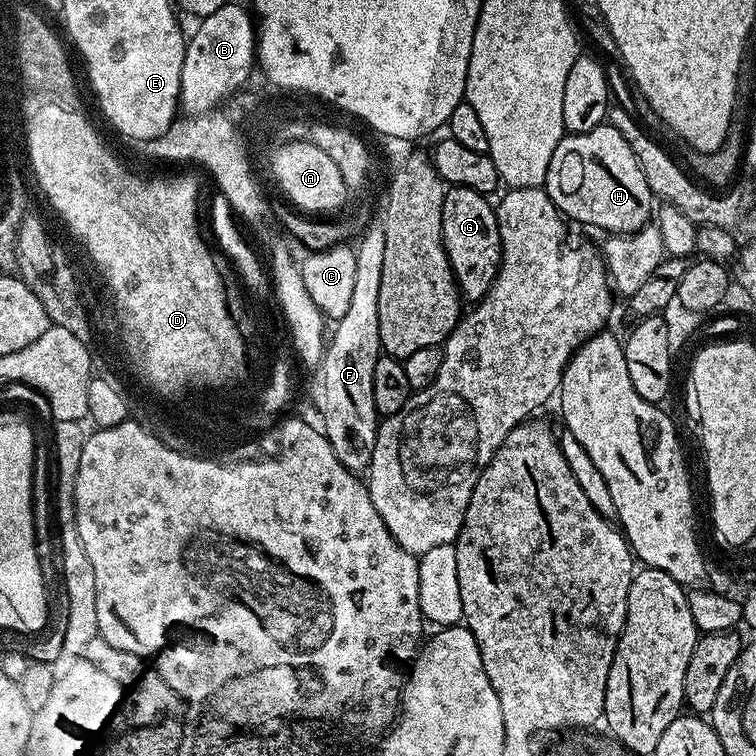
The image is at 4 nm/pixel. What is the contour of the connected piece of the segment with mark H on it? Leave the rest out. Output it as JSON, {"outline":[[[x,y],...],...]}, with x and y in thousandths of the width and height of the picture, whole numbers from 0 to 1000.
{"outline":[[[803,161],[779,175],[747,177],[733,198],[733,209],[728,209],[728,225],[722,225],[717,247],[753,292],[763,291],[767,296],[795,302],[799,310],[843,307],[865,286],[865,261],[860,246],[854,246],[854,230],[849,230],[833,188],[828,188],[825,179]]]}

